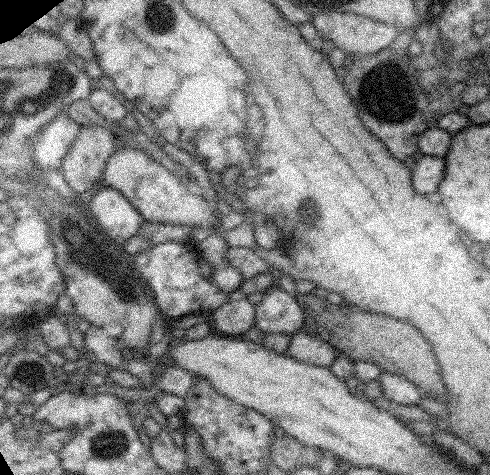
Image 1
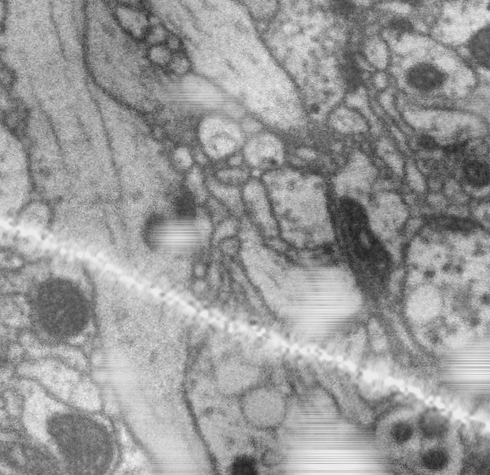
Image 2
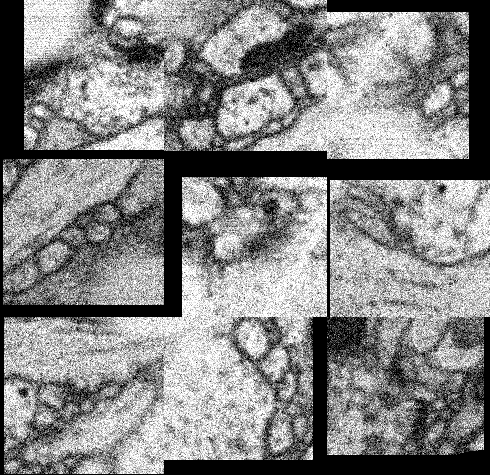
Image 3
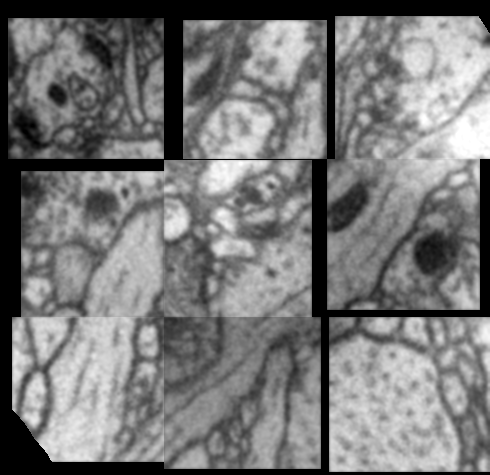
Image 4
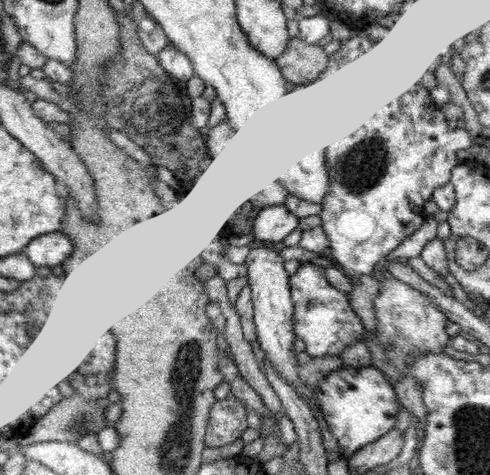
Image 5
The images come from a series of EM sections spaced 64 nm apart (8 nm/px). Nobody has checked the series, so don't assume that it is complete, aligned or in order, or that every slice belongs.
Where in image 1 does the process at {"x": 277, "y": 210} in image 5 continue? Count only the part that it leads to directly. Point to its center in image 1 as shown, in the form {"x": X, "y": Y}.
{"x": 279, "y": 312}

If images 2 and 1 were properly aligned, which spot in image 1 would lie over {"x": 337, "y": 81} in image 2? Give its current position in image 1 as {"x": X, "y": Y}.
{"x": 191, "y": 411}

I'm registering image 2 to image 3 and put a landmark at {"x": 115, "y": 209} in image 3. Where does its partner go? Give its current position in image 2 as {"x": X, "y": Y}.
{"x": 183, "y": 66}

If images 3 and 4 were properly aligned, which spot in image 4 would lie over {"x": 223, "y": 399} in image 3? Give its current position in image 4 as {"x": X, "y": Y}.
{"x": 389, "y": 394}

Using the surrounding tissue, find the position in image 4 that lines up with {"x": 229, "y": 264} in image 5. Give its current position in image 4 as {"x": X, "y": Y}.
{"x": 227, "y": 236}

